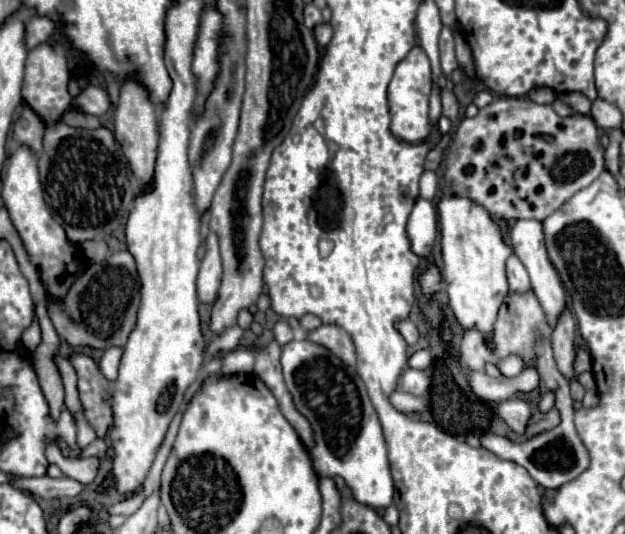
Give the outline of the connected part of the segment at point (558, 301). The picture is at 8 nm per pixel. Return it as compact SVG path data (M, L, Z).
M533 219L517 221L515 227L511 229L511 247L513 247L513 253L519 257L519 261L525 265L525 269L529 271L533 293L545 311L547 323L551 325L551 329L555 329L555 321L559 321L559 317L563 315L563 309L567 309L567 297L565 297L565 289L561 285L561 279L559 279L553 263L549 261L541 223L533 221Z

